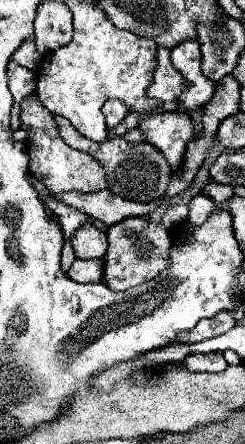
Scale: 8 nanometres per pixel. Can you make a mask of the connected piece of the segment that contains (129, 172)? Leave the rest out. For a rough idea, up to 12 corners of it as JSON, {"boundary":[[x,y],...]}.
{"boundary":[[55,115],[61,139],[107,171],[113,195],[165,199],[171,169],[153,145],[79,135]]}

